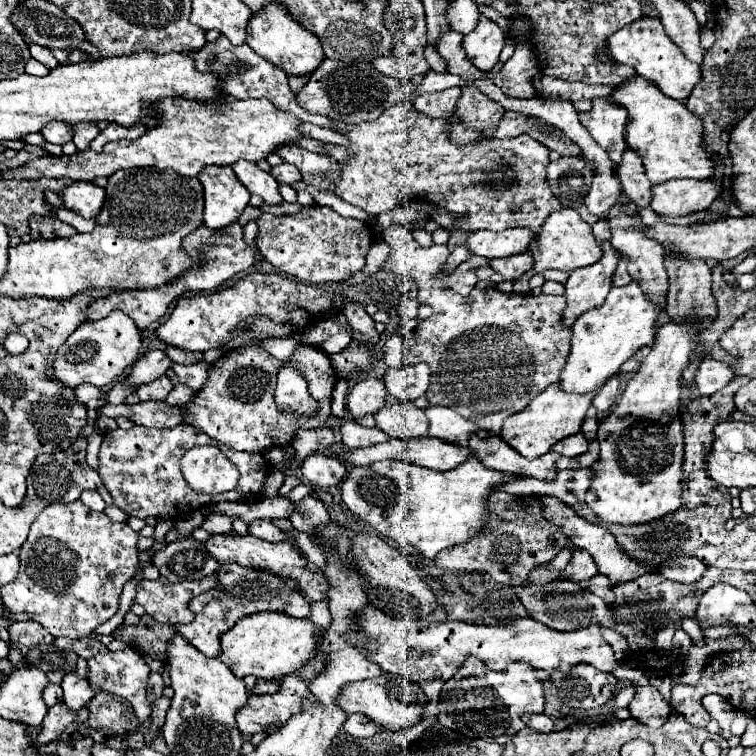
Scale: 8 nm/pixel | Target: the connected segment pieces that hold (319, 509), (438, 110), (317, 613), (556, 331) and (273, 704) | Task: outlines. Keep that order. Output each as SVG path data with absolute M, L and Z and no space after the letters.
M307 496L305 500L297 502L297 508L289 516L289 520L295 530L311 536L311 534L317 534L317 528L321 528L329 522L329 514L327 514L325 506L321 504L321 500Z
M447 88L443 92L431 92L417 96L413 102L413 108L421 114L427 114L431 118L449 118L453 114L453 106L461 98L461 88Z
M326 601L314 603L311 608L309 619L319 628L328 628L331 623L328 603Z
M393 226L385 230L385 240L391 246L391 254L383 264L383 270L397 272L409 280L413 280L419 288L419 304L427 304L433 308L433 314L427 320L421 320L413 332L405 334L405 352L403 364L415 364L415 360L423 360L431 368L431 386L427 390L427 400L431 404L441 404L457 410L461 416L471 420L481 420L479 428L499 434L501 424L485 424L487 416L497 412L509 412L509 416L521 412L537 394L541 394L549 384L559 382L561 366L569 356L571 348L571 328L563 326L563 296L535 296L519 302L517 292L499 292L498 289L473 288L469 295L459 296L457 292L445 288L445 272L443 266L449 258L449 248L445 244L421 248L415 238L407 232L393 232Z
M299 670L287 674L277 694L249 696L247 704L235 714L237 728L241 730L241 734L257 734L257 732L273 734L279 728L283 728L297 710L301 710L301 700L307 694L309 690L305 680L299 676Z

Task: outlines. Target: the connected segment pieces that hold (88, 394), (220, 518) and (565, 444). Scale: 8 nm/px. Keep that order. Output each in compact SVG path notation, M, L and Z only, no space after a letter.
M81 384L81 386L75 388L75 394L87 406L87 424L92 424L97 418L97 410L105 404L105 392L101 388L97 388L97 386Z
M213 515L213 521L206 519L201 527L210 534L229 534L232 522L226 515Z
M579 432L579 434L573 434L573 436L569 436L569 438L563 438L563 440L557 442L551 450L557 452L557 454L561 454L561 456L573 458L573 456L579 456L579 454L587 452L587 446L589 446L589 442L587 442L585 436Z

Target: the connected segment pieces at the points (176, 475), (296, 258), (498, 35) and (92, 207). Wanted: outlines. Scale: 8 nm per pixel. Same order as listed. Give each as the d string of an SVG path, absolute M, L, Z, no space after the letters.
M179 424L175 428L147 428L133 426L131 430L113 430L103 434L103 444L99 450L97 472L105 482L105 488L127 516L149 518L149 516L171 516L179 518L183 512L193 512L205 504L213 504L213 496L197 494L189 488L179 470L179 458L193 446L217 444L203 430L189 424Z
M309 206L295 216L259 216L257 248L269 264L281 272L307 280L311 284L349 280L365 266L365 256L373 244L373 234L367 224L353 218L339 216L327 206Z
M481 16L477 28L463 38L467 58L483 72L489 72L497 64L503 46L505 46L503 30L485 16Z
M73 182L61 194L65 206L83 218L95 218L105 202L105 188L91 182Z

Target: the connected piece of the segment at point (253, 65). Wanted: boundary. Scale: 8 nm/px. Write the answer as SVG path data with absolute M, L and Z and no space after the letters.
M221 36L217 42L213 44L205 44L203 50L197 50L193 54L195 58L195 64L197 64L197 70L217 70L217 74L221 76L221 90L237 100L247 100L247 98L265 98L269 102L273 102L277 108L281 110L287 110L287 112L293 112L295 116L299 116L303 122L309 122L311 114L301 108L297 102L295 102L295 94L291 92L289 88L289 80L287 80L287 74L273 66L271 62L267 62L265 58L261 58L259 54L255 54L247 44L241 44L241 46L233 46L225 36Z

